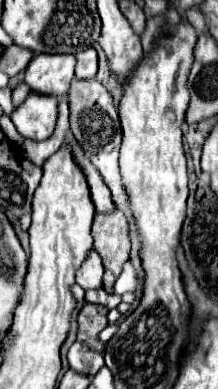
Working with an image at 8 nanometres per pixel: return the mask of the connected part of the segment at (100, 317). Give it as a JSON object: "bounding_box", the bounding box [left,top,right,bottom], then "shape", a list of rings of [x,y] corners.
{"bounding_box":[76,305,108,351],"shape":[[[84,305],[76,317],[78,321],[78,335],[76,339],[86,343],[88,347],[96,349],[96,351],[104,351],[104,343],[98,339],[98,333],[108,325],[106,315],[108,315],[108,307],[104,305]]]}

